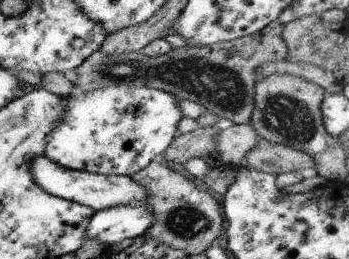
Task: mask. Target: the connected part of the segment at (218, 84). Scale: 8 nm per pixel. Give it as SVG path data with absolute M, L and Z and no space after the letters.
M277 20L269 22L258 32L216 44L186 45L170 49L166 54L149 57L141 51L105 55L99 50L89 54L69 75L76 93L103 89L107 85L138 85L163 90L177 99L201 104L206 112L215 114L223 124L245 125L253 109L254 69L264 62L282 60L286 45Z

